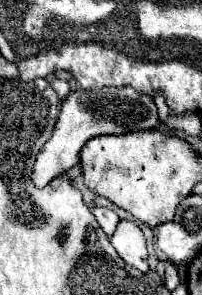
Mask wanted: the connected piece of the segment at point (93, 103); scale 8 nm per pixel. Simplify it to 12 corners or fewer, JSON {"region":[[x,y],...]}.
{"region":[[135,88],[71,92],[31,180],[47,186],[85,142],[159,126]]}

